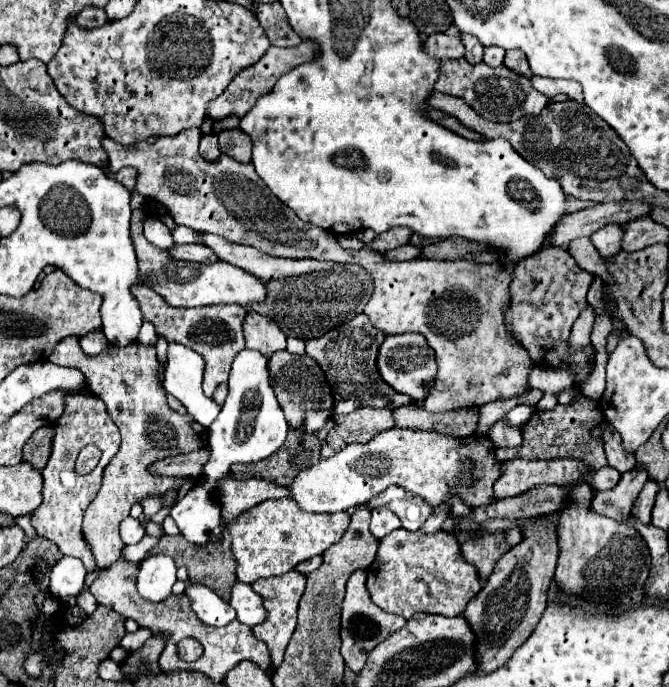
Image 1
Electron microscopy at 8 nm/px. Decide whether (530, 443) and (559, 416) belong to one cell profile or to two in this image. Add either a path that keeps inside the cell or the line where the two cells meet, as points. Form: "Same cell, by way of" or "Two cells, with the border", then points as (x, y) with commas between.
Same cell, by way of (549, 437)

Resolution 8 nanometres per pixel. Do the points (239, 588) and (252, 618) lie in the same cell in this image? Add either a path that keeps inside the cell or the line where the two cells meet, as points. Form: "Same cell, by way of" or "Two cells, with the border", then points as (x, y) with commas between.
Same cell, by way of (236, 604), (247, 616)

